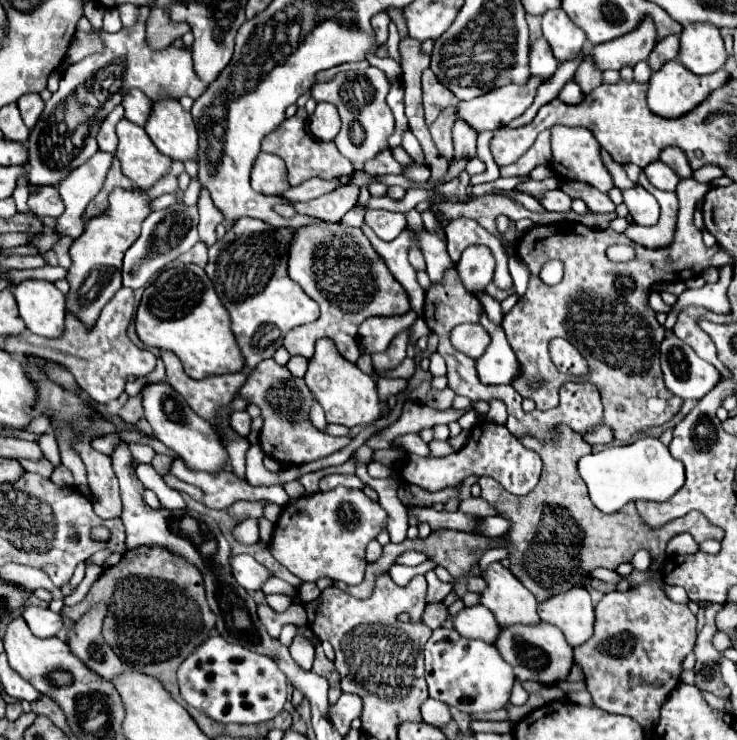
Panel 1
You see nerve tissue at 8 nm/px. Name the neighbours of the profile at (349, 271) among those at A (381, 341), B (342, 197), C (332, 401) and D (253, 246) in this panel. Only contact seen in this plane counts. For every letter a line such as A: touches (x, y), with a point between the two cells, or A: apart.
A: touches (384, 316)
B: touches (330, 222)
C: touches (335, 347)
D: touches (301, 289)

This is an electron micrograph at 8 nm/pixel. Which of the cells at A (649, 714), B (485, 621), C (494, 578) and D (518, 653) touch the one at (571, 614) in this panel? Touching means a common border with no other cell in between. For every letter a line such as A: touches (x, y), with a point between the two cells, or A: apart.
A: touches (592, 628)
B: apart
C: touches (537, 612)
D: touches (560, 630)

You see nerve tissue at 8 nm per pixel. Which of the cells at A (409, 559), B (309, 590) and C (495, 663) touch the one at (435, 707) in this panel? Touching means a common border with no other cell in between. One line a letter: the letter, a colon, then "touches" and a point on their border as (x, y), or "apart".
A: apart
B: apart
C: touches (439, 701)

